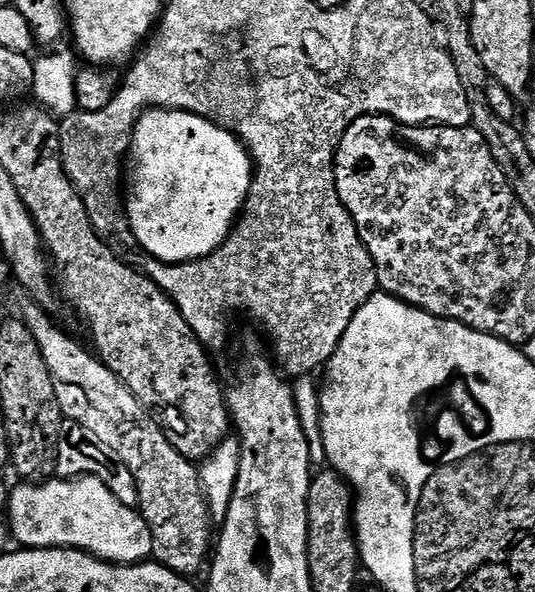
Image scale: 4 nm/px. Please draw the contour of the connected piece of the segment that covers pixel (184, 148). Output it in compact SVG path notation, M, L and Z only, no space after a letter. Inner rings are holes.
M152 107L141 113L140 120L136 122L136 127L132 130L130 157L131 160L136 160L136 170L132 173L132 193L136 197L127 198L126 219L130 223L132 234L136 236L137 246L143 252L148 253L151 257L156 257L159 261L179 263L181 261L199 261L201 257L211 257L216 249L223 246L224 242L228 240L228 234L234 228L234 222L241 216L254 176L254 162L248 150L244 148L244 142L232 130L207 121L205 117L184 113L181 109Z

